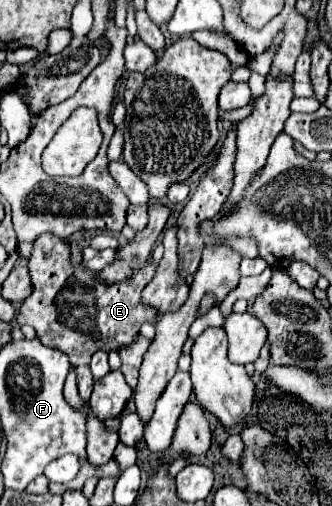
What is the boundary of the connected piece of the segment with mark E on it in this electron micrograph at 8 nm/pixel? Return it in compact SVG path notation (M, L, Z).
M44 234L34 242L28 268L34 290L22 302L20 316L16 320L18 324L34 326L40 342L64 352L72 366L90 364L96 350L118 352L120 348L130 346L136 340L140 326L144 322L156 322L158 318L156 308L142 302L142 290L156 274L156 266L152 262L142 266L140 274L136 274L132 282L100 286L88 268L70 264L70 246L66 240L54 234Z

